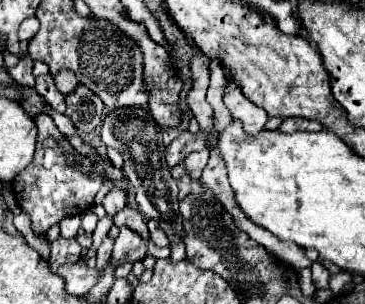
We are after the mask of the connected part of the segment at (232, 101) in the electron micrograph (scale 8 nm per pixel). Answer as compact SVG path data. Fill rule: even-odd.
M231 83L225 89L223 103L227 103L227 109L231 111L231 117L239 119L243 123L245 133L249 133L249 135L259 133L265 127L267 119L269 119L267 113L261 107L257 107L249 99L245 99L245 95L243 95L243 91L237 83Z

